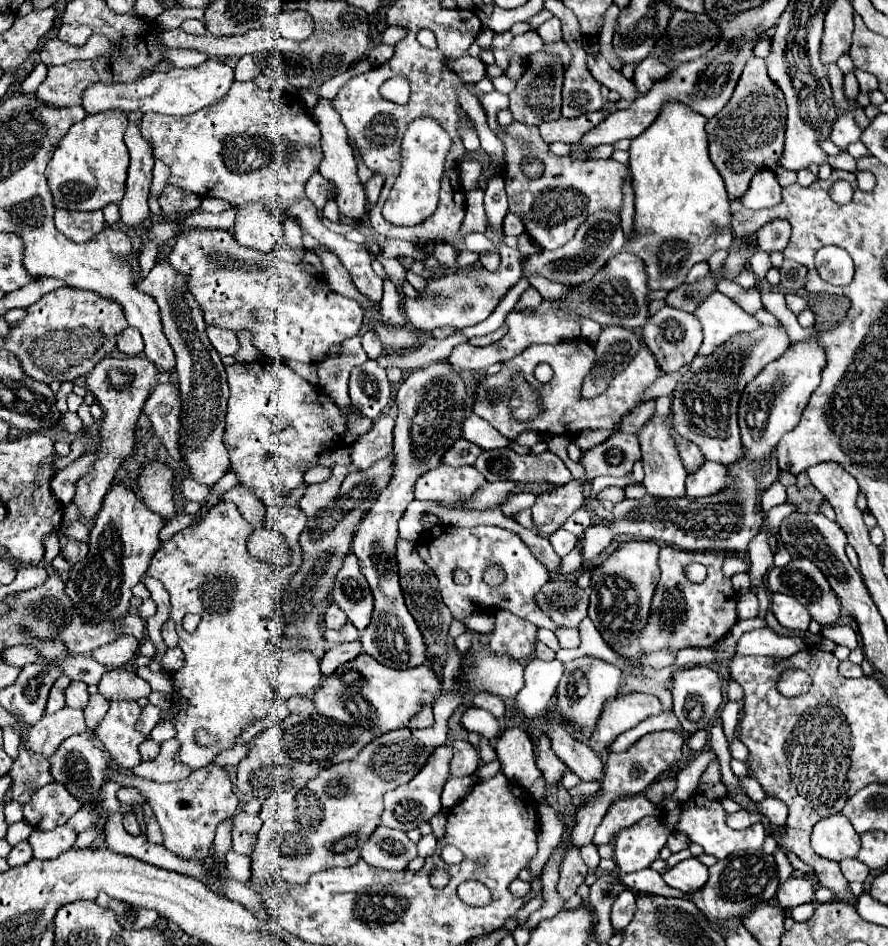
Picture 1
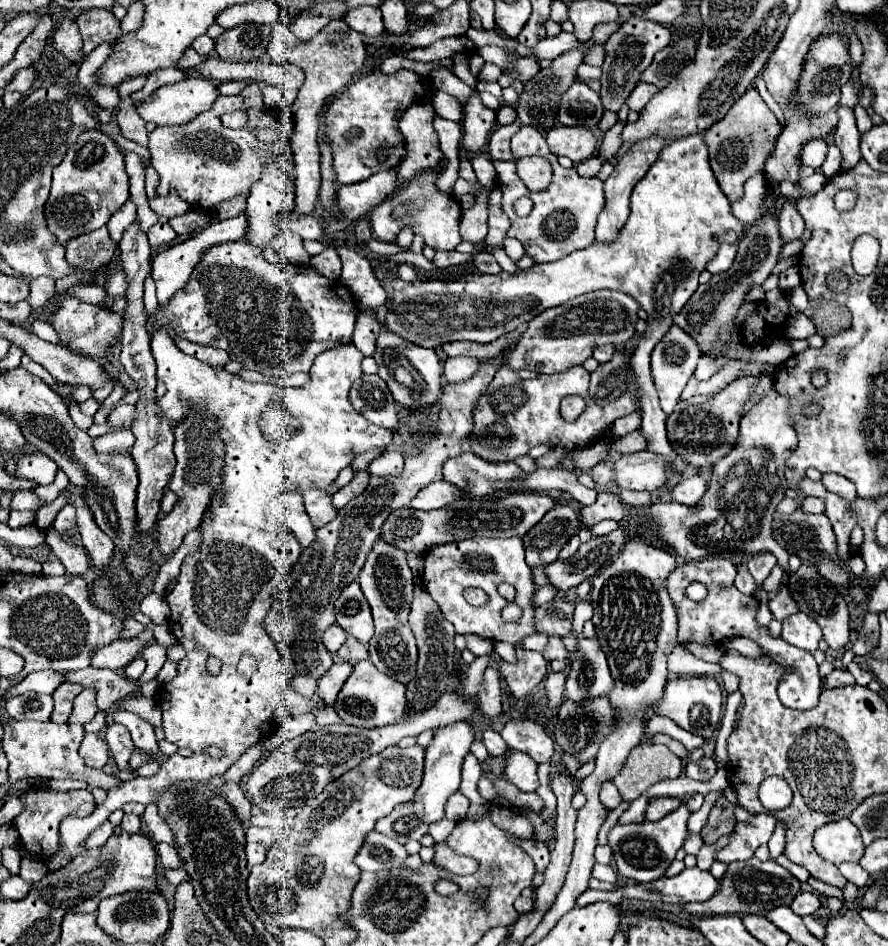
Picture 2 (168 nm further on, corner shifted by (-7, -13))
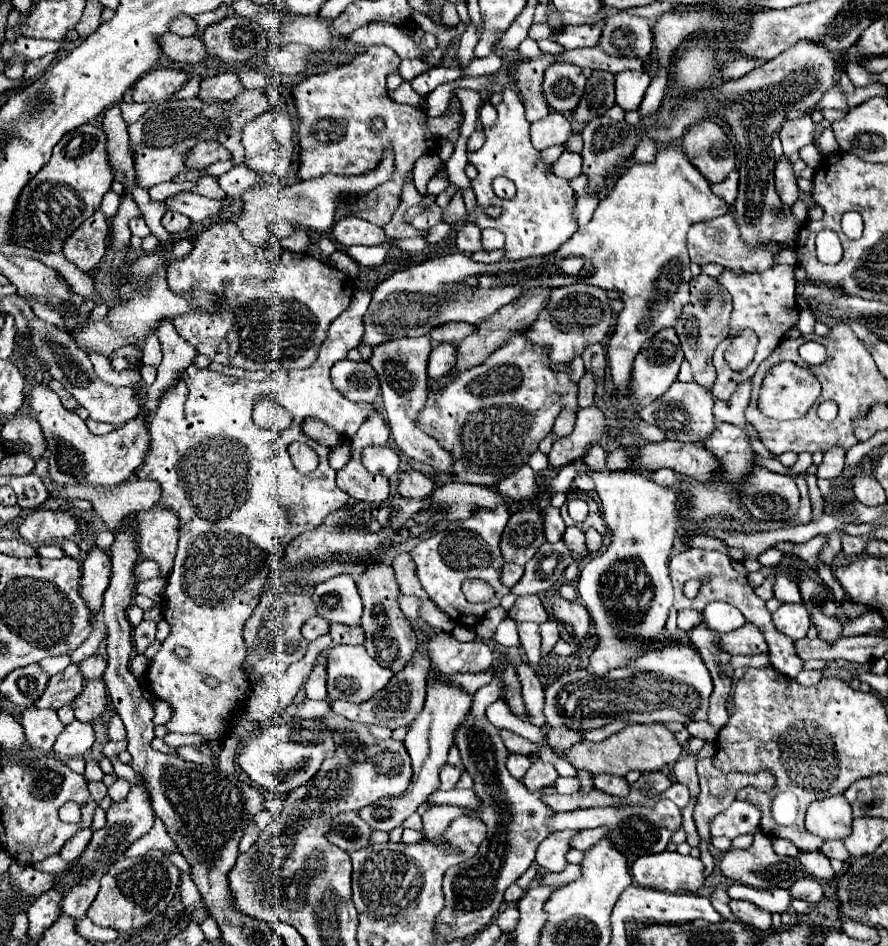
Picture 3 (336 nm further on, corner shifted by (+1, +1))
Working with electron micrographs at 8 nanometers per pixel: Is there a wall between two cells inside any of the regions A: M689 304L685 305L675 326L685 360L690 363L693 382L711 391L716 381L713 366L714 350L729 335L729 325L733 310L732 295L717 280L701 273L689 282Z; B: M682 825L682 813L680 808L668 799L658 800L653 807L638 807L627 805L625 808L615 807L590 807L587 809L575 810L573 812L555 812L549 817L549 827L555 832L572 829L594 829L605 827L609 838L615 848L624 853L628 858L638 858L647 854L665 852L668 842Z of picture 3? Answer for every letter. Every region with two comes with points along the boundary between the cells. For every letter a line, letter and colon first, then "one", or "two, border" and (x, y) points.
A: one
B: one

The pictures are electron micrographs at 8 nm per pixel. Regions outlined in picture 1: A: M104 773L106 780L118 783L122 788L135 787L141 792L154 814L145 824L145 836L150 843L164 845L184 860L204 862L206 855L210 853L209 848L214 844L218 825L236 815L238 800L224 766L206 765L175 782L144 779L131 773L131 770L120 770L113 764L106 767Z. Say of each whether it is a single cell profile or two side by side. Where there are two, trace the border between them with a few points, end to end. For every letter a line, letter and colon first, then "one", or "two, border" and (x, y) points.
A: two, border (153, 816), (162, 832), (164, 844)

